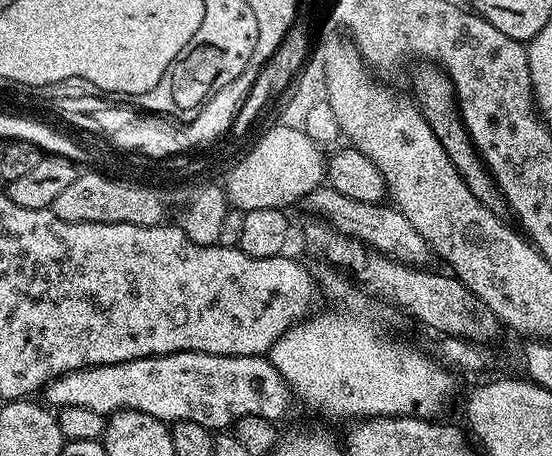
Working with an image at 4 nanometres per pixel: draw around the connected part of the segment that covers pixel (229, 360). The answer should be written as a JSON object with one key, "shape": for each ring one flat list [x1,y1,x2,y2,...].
{"shape":[[175,352,79,368,45,384,42,400,56,410,66,406,86,406,86,410,111,414,129,408,142,410,142,414,150,414,165,422,198,422,213,430,231,429,237,420,247,416,280,422,294,405,292,390,271,359,264,356,215,356,205,352]]}

